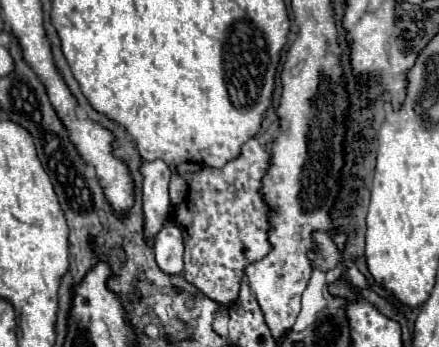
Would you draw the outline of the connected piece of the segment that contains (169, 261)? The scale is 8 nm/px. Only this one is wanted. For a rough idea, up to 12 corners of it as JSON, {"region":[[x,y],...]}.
{"region":[[173,219],[155,239],[155,261],[167,275],[183,271],[183,241]]}

